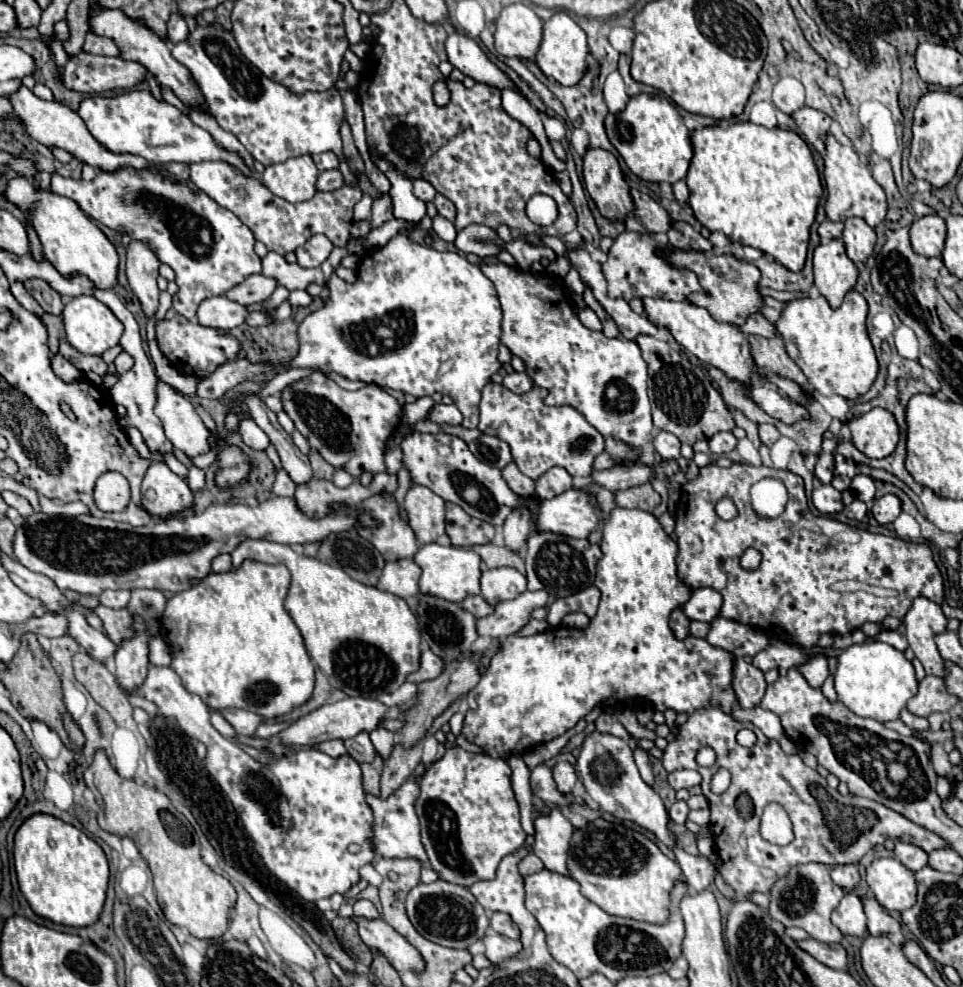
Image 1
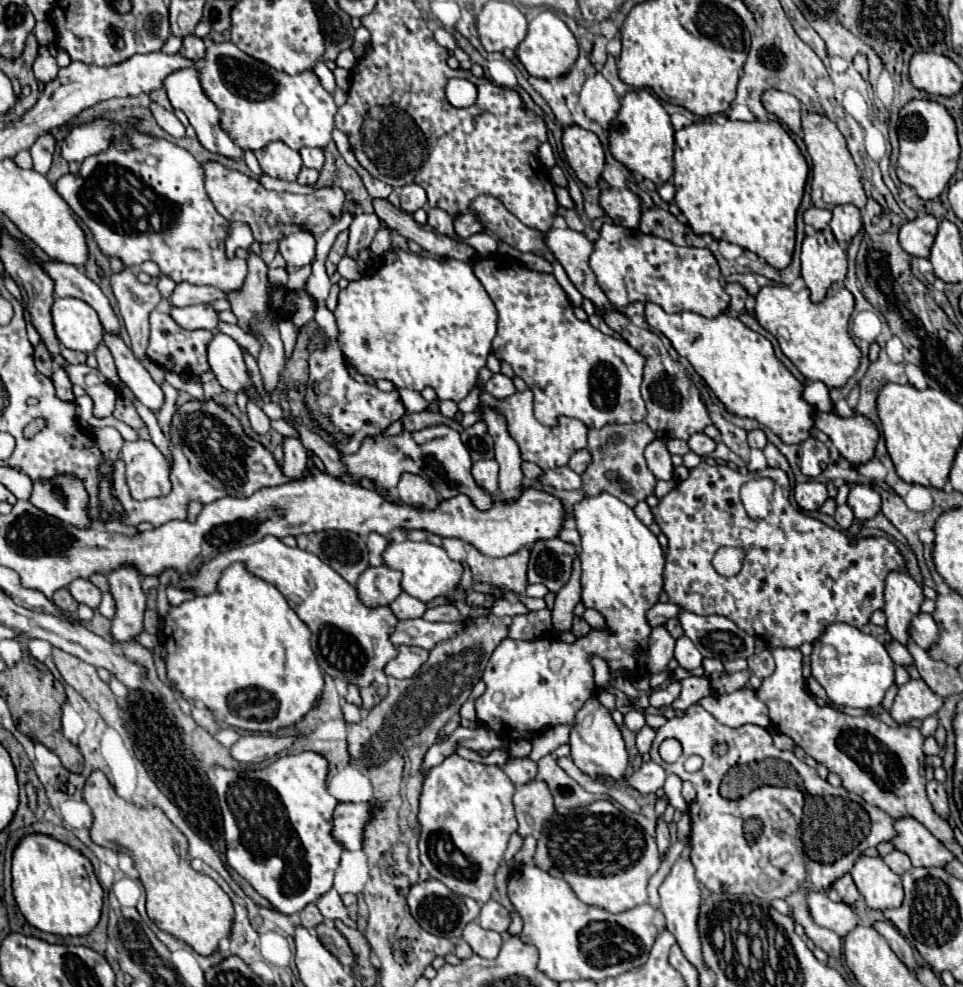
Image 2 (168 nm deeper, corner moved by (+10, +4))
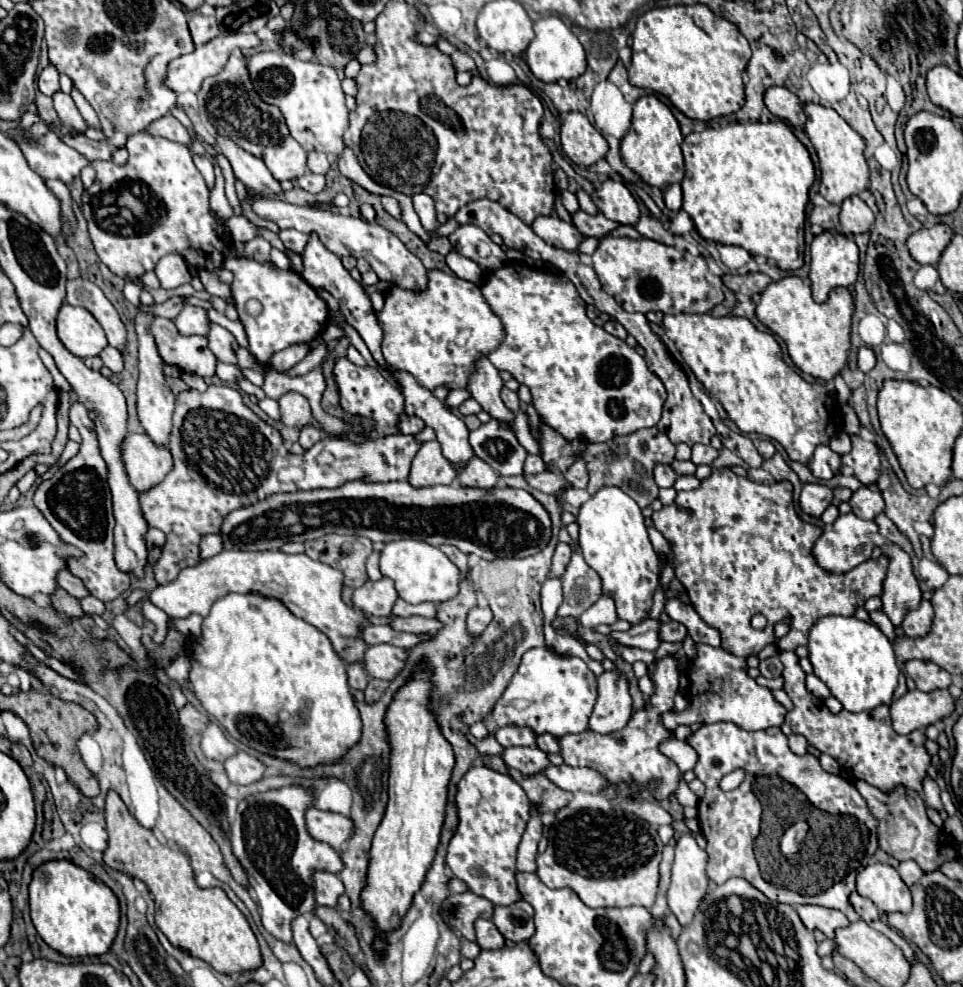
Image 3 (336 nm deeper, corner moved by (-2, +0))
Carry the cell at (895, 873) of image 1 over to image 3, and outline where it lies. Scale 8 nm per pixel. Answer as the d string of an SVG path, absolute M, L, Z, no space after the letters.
M872 863L864 867L856 879L856 891L868 897L882 913L908 913L912 909L910 889L892 865Z

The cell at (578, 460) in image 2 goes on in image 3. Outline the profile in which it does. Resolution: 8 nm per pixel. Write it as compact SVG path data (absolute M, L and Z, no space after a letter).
M578 459L568 471L566 471L566 479L572 487L580 487L584 489L586 483L588 483L588 471L586 471L586 465L584 465L584 459Z

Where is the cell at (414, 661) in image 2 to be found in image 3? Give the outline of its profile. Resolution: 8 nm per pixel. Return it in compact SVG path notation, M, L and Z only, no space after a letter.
M372 645L364 657L368 673L374 675L376 679L386 681L392 681L392 677L396 677L396 673L404 669L406 661L408 661L408 649L394 645Z

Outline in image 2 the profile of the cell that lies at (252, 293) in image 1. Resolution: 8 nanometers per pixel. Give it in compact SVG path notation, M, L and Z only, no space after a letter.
M178 283L176 289L170 293L170 297L166 299L166 303L170 307L188 307L188 305L198 305L198 303L210 303L222 297L224 293L220 293L220 289L198 287L192 283Z

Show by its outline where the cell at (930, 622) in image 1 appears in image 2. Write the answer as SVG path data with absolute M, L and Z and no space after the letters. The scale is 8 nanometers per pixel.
M890 571L884 587L884 613L886 613L886 629L890 635L906 643L908 637L908 621L916 613L920 613L920 605L924 601L922 587L902 571Z

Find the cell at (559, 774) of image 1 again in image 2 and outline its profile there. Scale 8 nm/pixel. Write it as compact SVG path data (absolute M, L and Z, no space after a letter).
M530 781L514 793L514 809L518 819L518 835L528 837L534 831L540 831L544 821L554 813L552 795L544 781Z

